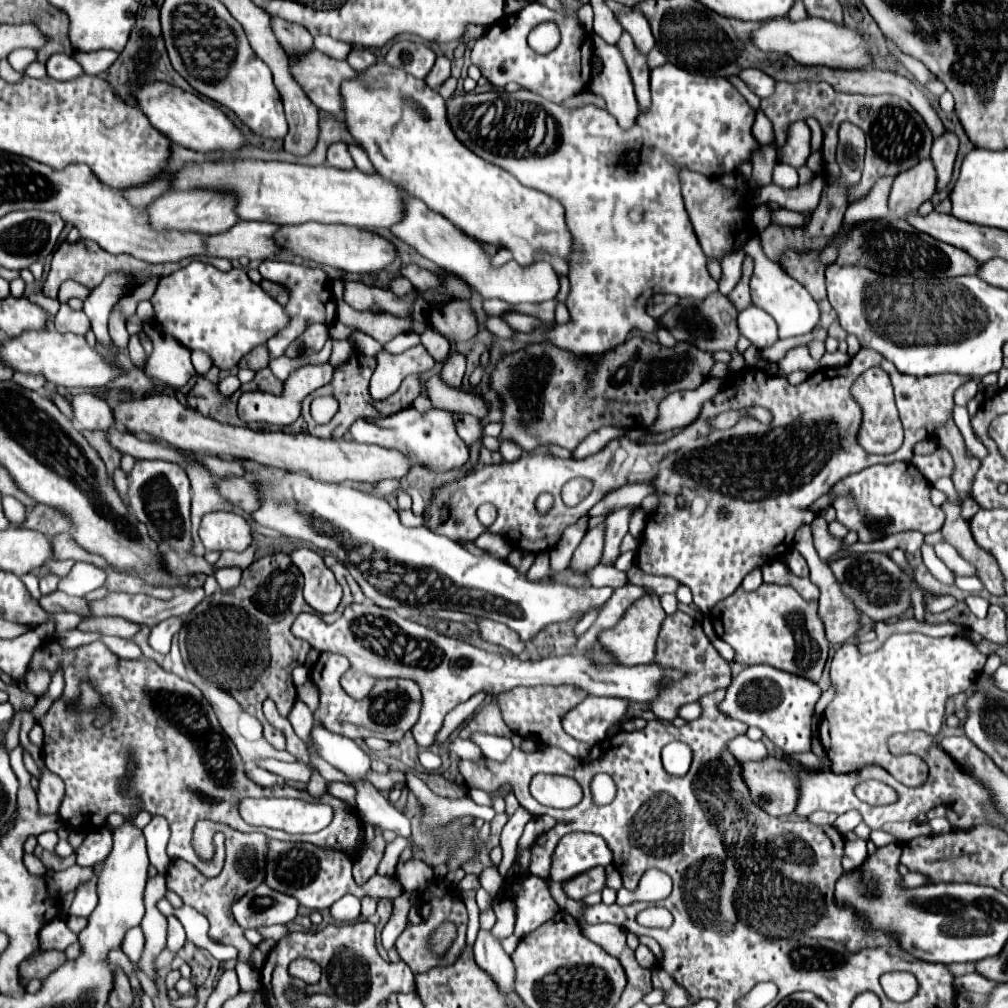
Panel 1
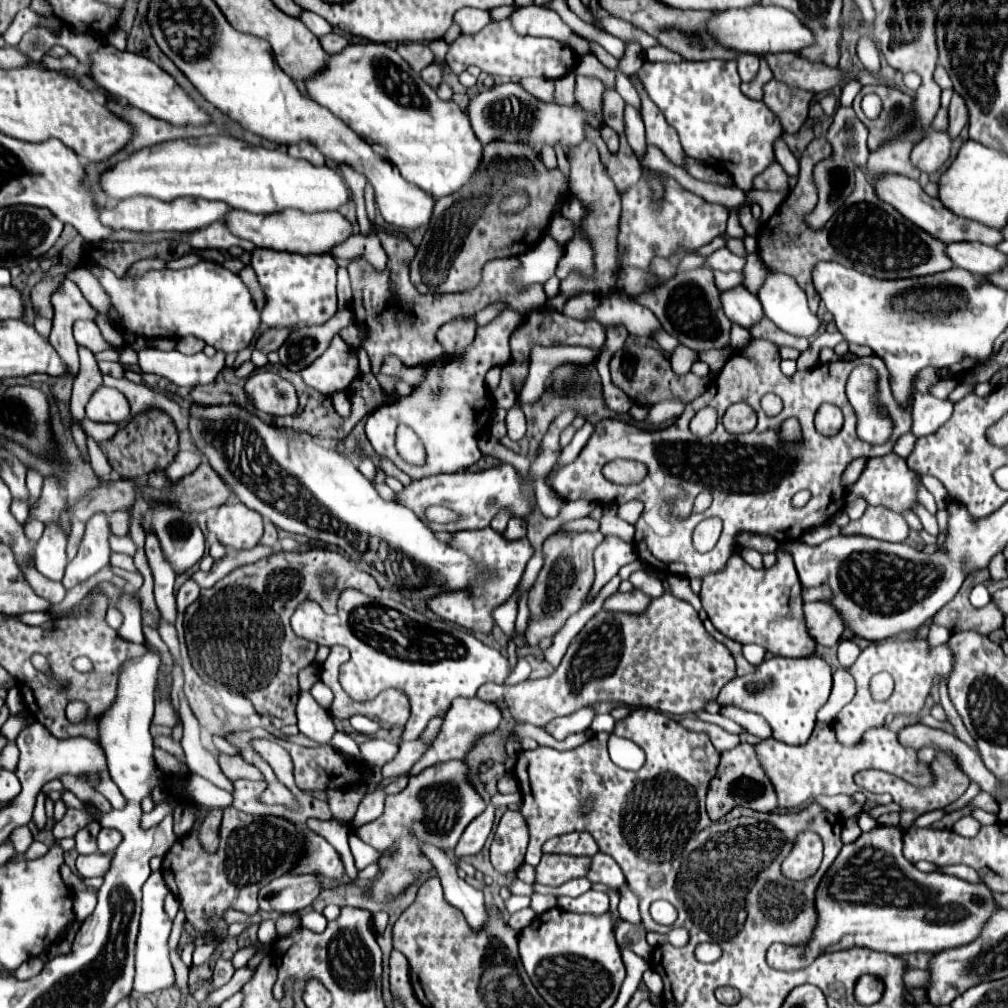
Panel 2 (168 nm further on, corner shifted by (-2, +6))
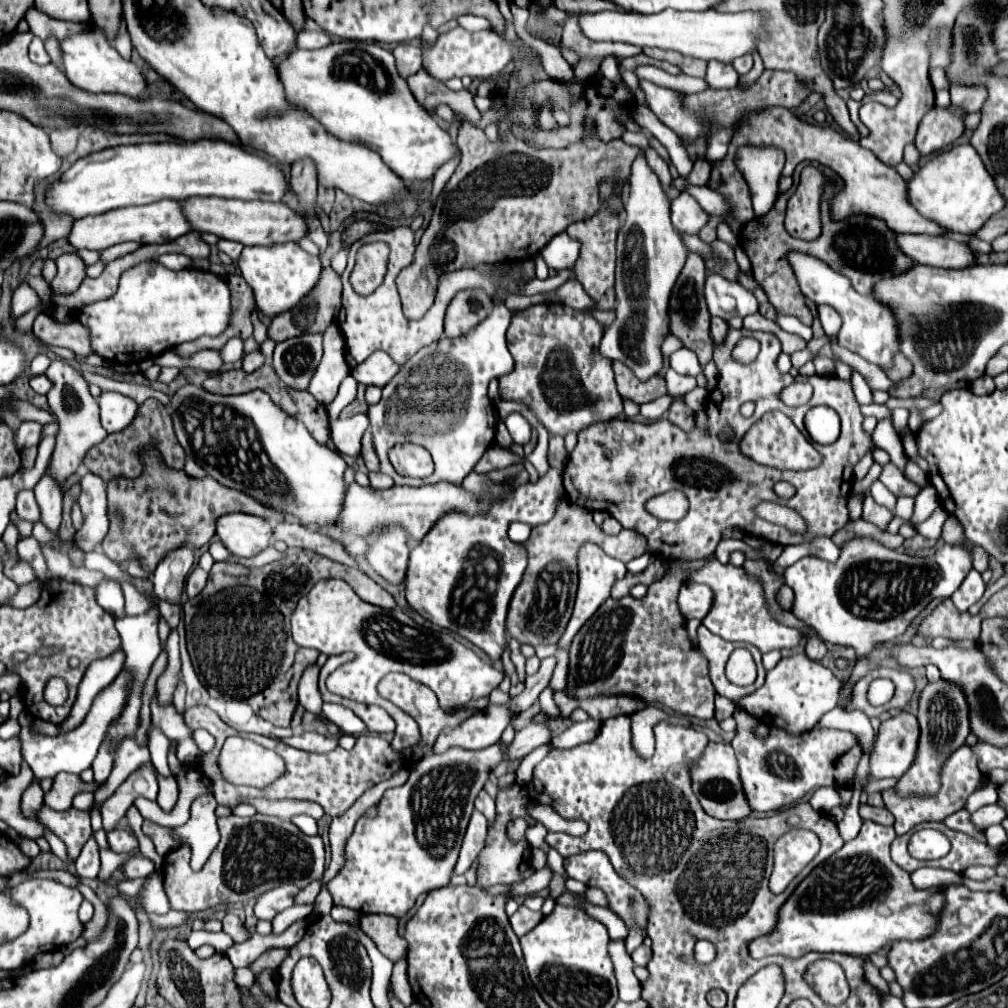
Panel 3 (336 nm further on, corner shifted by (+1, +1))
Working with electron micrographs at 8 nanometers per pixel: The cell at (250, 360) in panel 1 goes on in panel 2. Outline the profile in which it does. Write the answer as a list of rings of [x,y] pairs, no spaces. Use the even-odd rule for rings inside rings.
[[[267,329],[255,343],[255,349],[259,349],[261,353],[271,353],[271,351],[277,351],[283,341],[287,339],[289,335],[289,329]]]

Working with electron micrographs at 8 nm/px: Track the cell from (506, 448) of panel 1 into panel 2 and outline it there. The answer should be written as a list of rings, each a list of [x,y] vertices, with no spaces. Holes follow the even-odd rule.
[[[511,407],[507,411],[505,423],[507,423],[507,435],[511,441],[519,441],[525,437],[525,417],[519,407]]]

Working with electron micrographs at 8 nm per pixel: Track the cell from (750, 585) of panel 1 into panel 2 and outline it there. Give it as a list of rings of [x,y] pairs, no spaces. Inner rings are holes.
[[[743,549],[743,551],[741,551],[741,557],[743,557],[753,569],[763,569],[763,557],[761,557],[759,551],[755,551],[755,549]]]

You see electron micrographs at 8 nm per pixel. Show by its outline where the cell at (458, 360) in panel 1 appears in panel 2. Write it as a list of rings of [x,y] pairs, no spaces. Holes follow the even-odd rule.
[[[461,319],[461,321],[445,323],[437,331],[435,337],[437,337],[439,345],[443,345],[445,353],[463,351],[467,345],[471,345],[471,341],[475,337],[475,323],[471,319]]]

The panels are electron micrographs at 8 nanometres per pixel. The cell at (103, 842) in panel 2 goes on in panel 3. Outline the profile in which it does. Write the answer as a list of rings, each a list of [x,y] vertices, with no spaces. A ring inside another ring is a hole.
[[[114,830],[108,834],[108,842],[110,842],[110,848],[114,852],[130,852],[134,848],[138,848],[138,840],[134,834],[126,832],[126,830]]]

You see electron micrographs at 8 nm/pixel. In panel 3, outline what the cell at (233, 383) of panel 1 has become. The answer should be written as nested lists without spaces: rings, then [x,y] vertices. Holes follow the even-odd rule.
[[[256,348],[256,350],[252,350],[252,352],[248,352],[246,356],[244,356],[244,360],[242,360],[242,368],[244,368],[244,372],[254,372],[254,370],[258,370],[262,364],[264,364],[264,354],[262,354],[262,350],[260,348]]]

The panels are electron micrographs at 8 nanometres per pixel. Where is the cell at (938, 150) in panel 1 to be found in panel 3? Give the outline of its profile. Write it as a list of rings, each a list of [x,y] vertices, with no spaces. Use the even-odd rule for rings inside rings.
[[[950,86],[950,96],[952,104],[964,108],[966,112],[978,112],[984,104],[984,98],[988,98],[982,86]]]

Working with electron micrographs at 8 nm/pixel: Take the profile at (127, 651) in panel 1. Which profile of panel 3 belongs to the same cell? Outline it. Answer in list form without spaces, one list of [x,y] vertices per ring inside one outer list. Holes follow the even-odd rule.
[[[102,580],[96,586],[96,602],[116,618],[124,616],[124,594],[122,594],[120,582]]]

